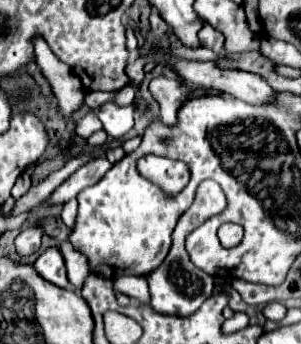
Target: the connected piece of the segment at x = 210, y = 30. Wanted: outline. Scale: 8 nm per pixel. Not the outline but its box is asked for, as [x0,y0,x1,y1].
[199,24,227,56]

